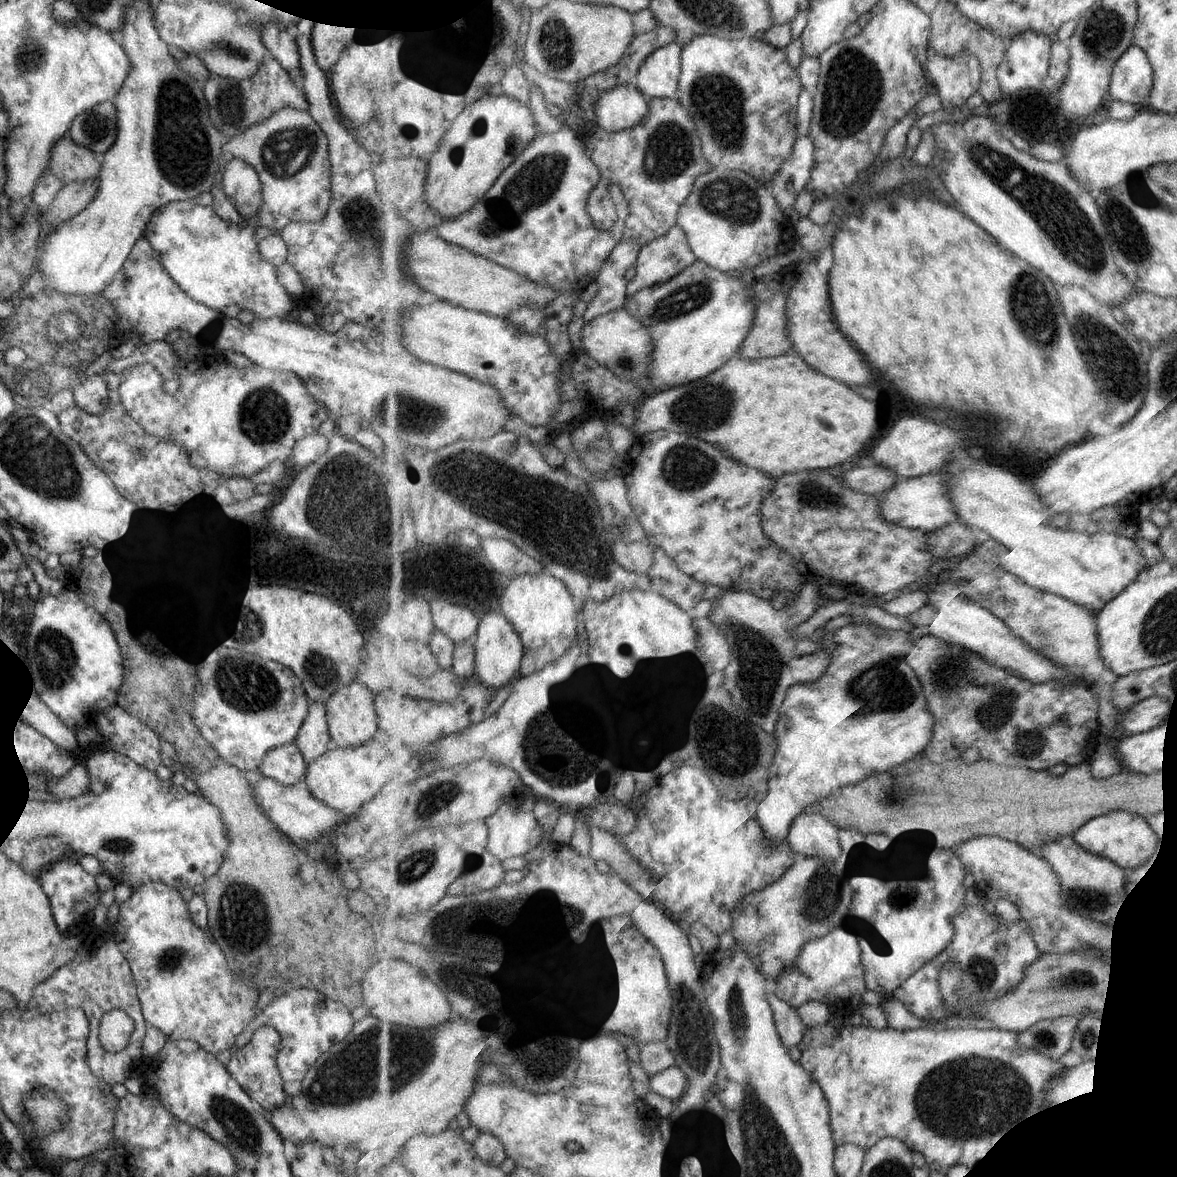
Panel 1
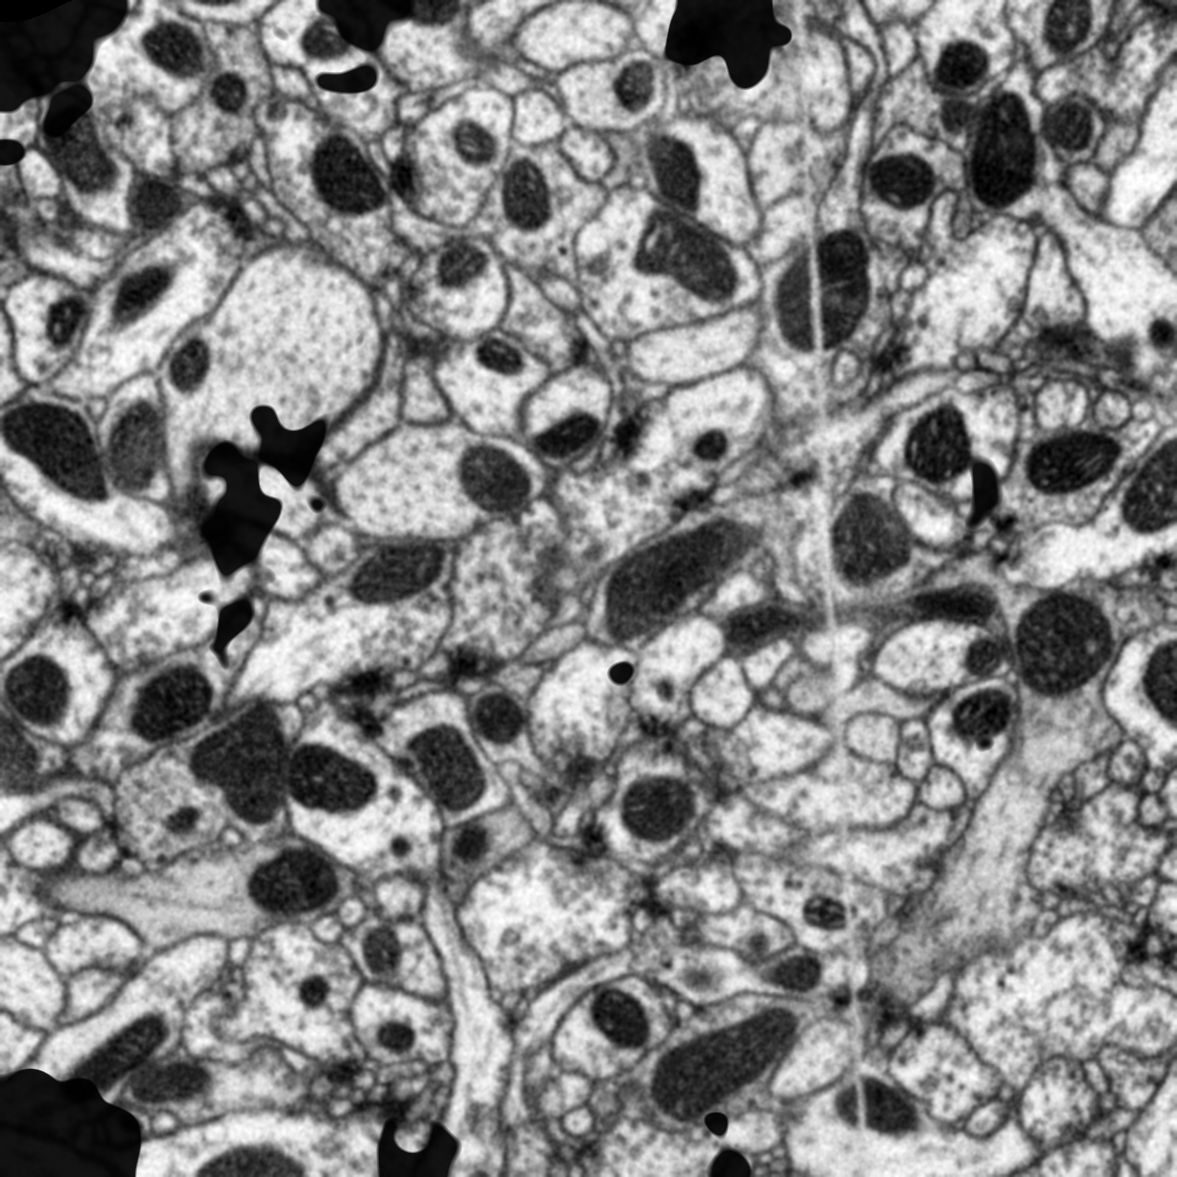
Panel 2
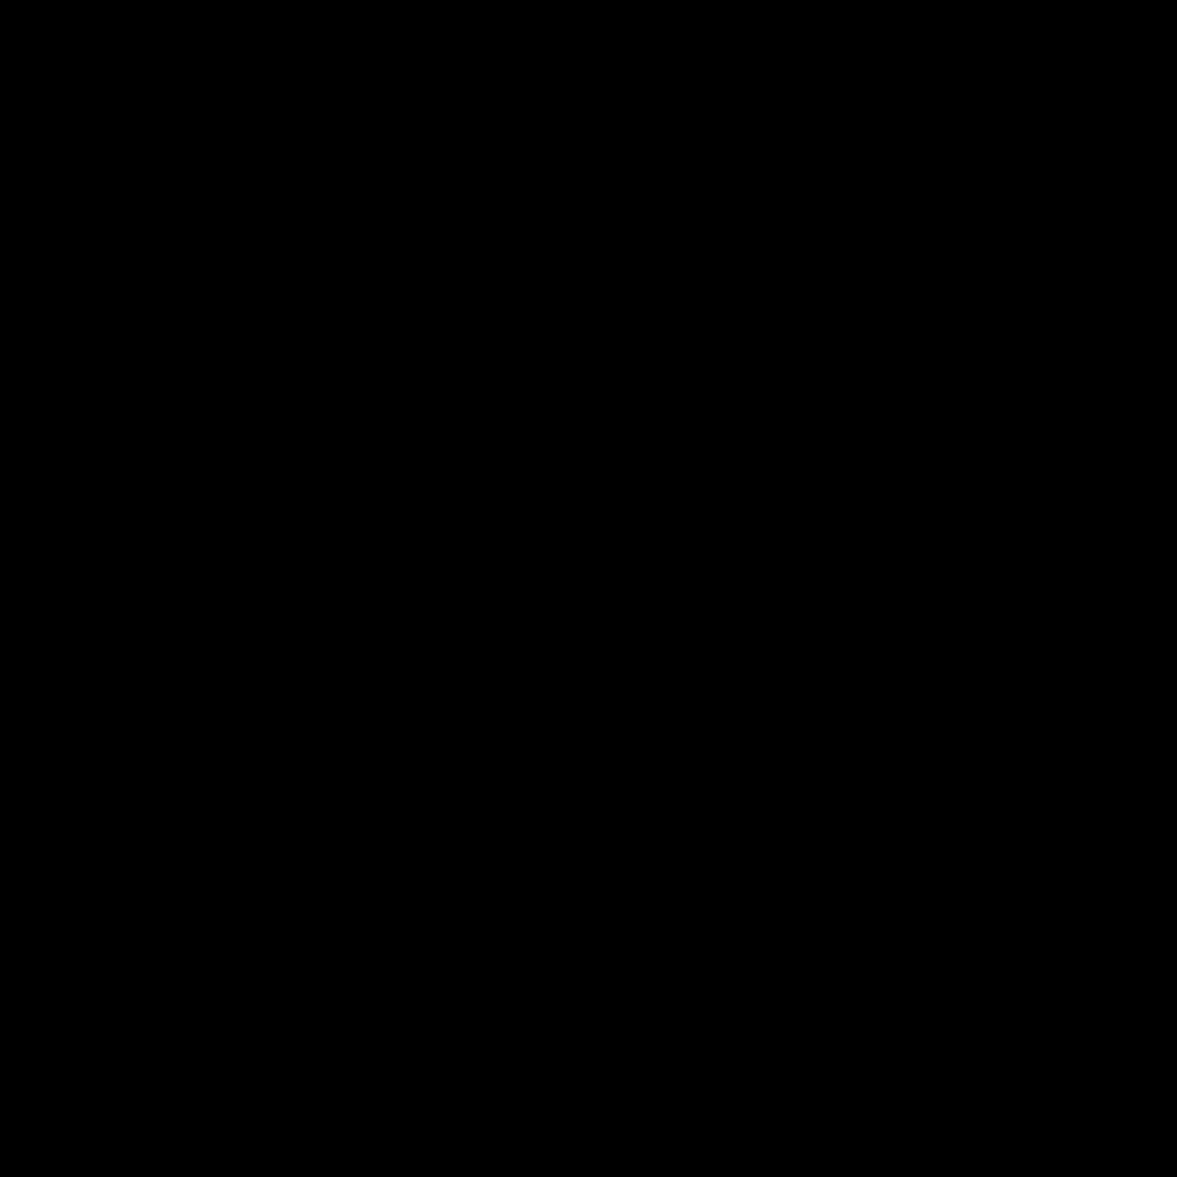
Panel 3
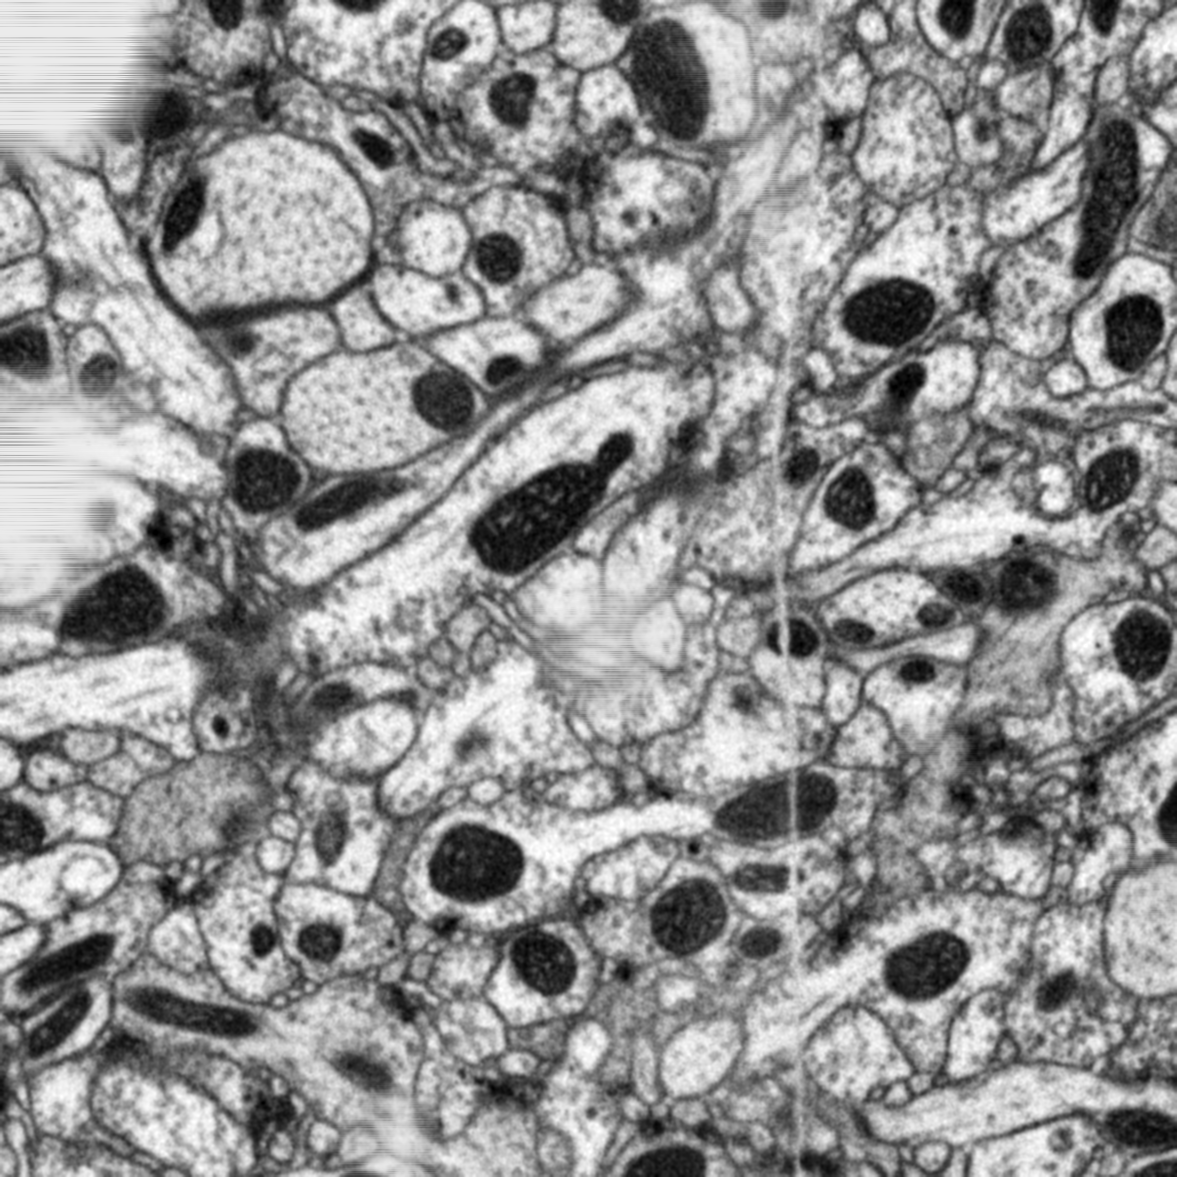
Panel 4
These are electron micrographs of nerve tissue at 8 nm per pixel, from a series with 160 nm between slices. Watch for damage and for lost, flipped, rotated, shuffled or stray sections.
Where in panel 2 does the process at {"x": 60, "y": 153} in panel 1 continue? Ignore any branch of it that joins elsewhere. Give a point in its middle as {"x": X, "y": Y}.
{"x": 1120, "y": 140}

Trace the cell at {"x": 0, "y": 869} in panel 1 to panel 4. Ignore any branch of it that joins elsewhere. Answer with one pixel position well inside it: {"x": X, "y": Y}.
{"x": 1165, "y": 927}

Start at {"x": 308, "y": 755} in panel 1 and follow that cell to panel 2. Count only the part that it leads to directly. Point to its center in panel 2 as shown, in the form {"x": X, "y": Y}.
{"x": 917, "y": 758}

